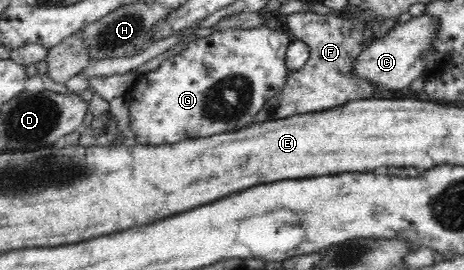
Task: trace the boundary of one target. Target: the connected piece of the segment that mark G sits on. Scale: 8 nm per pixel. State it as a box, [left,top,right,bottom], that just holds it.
[125,26,291,145]

